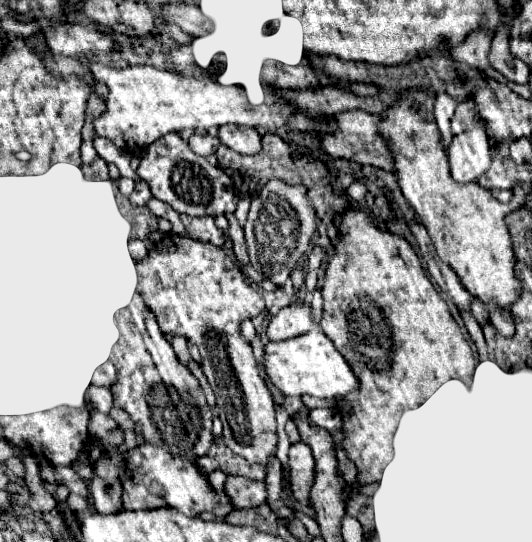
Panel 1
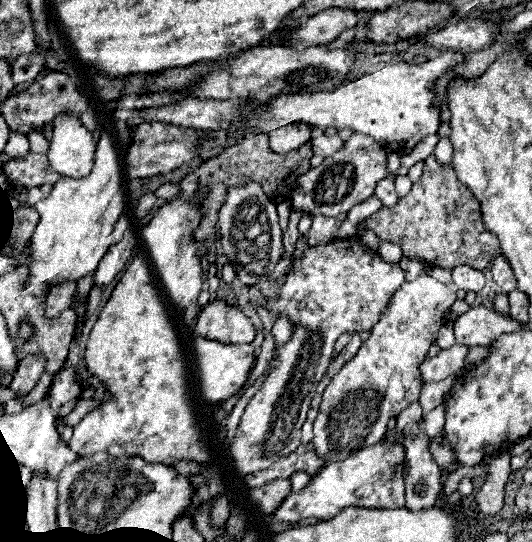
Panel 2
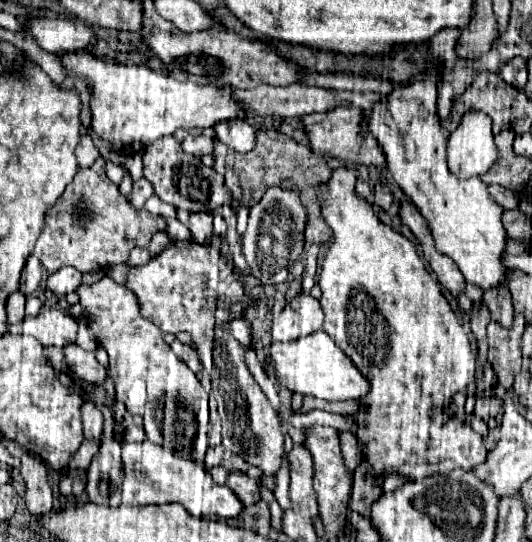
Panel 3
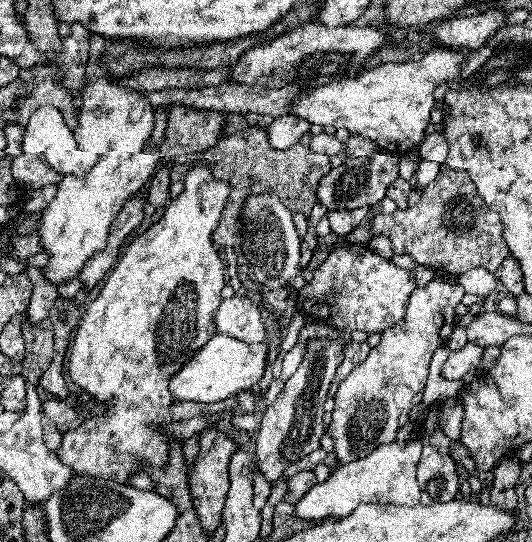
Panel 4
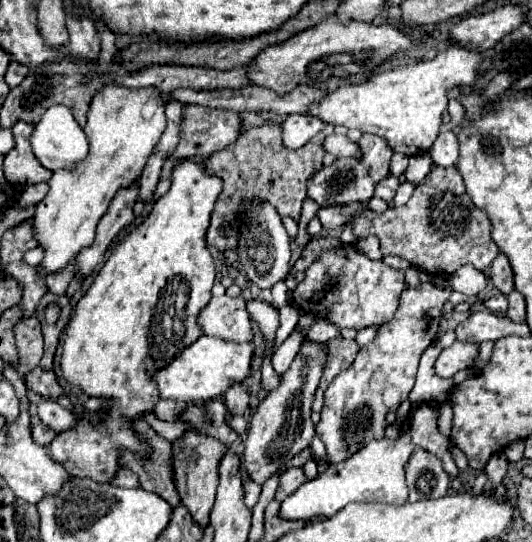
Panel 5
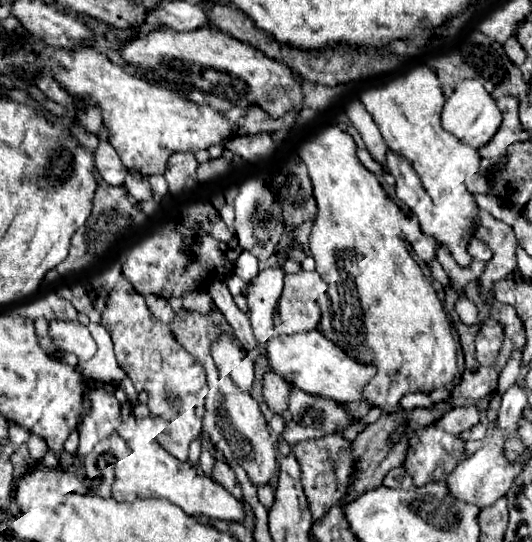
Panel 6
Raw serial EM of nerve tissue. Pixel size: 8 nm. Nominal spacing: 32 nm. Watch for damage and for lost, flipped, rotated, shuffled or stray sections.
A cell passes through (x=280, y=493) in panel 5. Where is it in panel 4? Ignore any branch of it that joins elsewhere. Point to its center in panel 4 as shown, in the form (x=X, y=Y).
(x=297, y=486)

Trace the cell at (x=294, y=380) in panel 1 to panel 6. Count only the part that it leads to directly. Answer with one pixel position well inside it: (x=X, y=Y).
(x=318, y=368)

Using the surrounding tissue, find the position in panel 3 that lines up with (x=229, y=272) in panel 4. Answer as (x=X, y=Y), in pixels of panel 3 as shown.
(x=312, y=271)

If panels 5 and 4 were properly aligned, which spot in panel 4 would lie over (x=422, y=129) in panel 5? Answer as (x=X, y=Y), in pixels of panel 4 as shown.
(x=412, y=128)

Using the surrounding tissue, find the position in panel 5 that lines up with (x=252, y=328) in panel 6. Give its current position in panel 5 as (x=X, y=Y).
(x=277, y=350)

